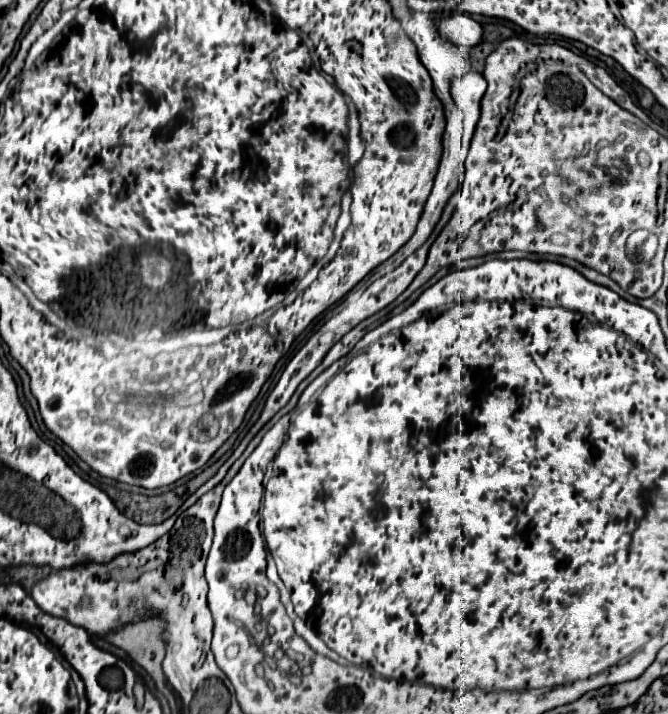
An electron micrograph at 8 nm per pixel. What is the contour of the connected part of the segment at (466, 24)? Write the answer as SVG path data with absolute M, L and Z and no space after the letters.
M454 13L452 17L442 19L438 23L438 29L446 39L450 39L452 43L460 45L466 51L482 43L482 33L484 33L482 25L476 23L466 13Z

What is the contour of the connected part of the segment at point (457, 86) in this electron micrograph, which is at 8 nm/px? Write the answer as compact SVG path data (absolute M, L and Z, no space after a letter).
M476 71L468 73L462 79L452 81L452 95L456 105L464 111L464 137L462 137L462 161L468 155L468 147L474 135L474 129L480 119L480 101L486 93L486 79Z

